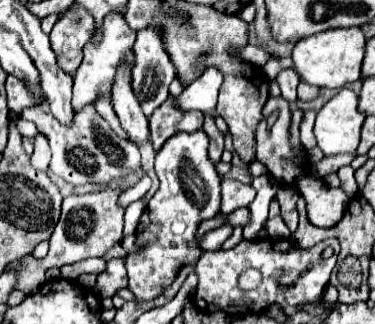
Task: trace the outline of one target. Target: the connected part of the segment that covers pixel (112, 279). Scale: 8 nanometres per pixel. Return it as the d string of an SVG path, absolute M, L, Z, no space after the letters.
M109 260L107 270L97 276L97 284L93 292L99 298L113 298L119 288L127 286L127 270L123 260Z

